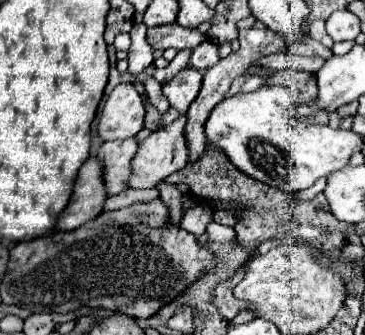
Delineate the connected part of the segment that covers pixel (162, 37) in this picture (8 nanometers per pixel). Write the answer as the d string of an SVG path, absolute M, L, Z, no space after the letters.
M178 23L162 25L148 29L146 41L150 43L152 49L192 49L198 43L202 43L206 37L198 29L184 29Z

